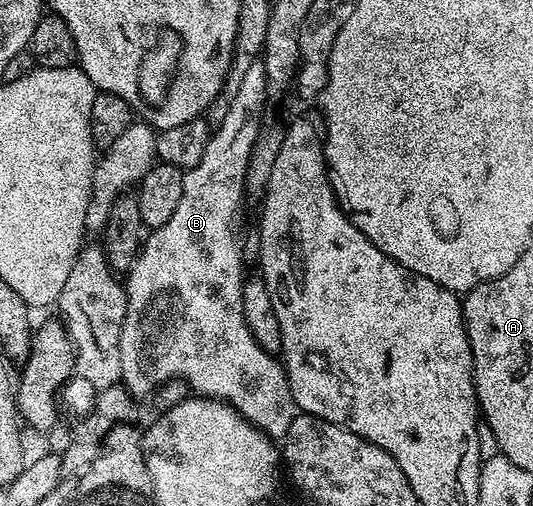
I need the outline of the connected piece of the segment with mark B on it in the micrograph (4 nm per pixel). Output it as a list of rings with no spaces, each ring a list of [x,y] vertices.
[[[257,59],[246,67],[246,75],[242,75],[242,83],[238,83],[238,91],[234,94],[234,100],[228,105],[226,119],[222,119],[222,123],[217,129],[211,130],[211,137],[206,143],[202,159],[199,160],[196,167],[185,172],[184,182],[182,183],[182,200],[178,203],[174,215],[170,215],[170,219],[166,219],[166,223],[162,223],[162,227],[151,230],[145,236],[140,252],[136,254],[136,262],[132,264],[131,269],[126,274],[128,302],[126,303],[126,315],[124,316],[122,335],[120,336],[120,358],[122,359],[120,381],[124,388],[132,394],[133,398],[140,399],[140,397],[150,396],[151,393],[153,396],[166,381],[182,380],[188,384],[189,390],[193,394],[212,397],[215,401],[224,401],[231,409],[239,411],[251,425],[258,427],[266,436],[273,439],[283,439],[290,427],[292,418],[296,416],[298,410],[292,398],[290,383],[281,358],[266,352],[256,342],[254,335],[250,335],[250,327],[246,327],[246,319],[242,315],[242,291],[244,290],[246,274],[244,274],[244,261],[240,258],[240,241],[236,238],[236,216],[240,213],[240,204],[245,204],[246,201],[244,191],[246,167],[250,163],[250,151],[254,151],[254,139],[258,137],[258,131],[266,116],[264,105],[267,106],[268,104],[266,71],[264,70],[263,60]]]

